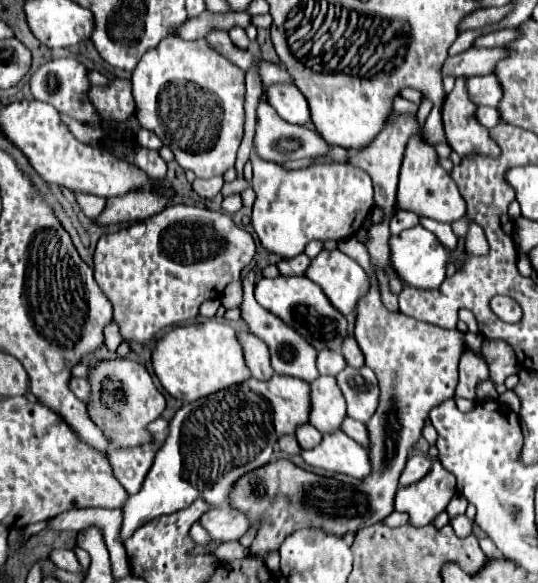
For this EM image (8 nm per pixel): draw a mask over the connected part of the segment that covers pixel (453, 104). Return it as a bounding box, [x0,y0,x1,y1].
[442,77,500,157]

